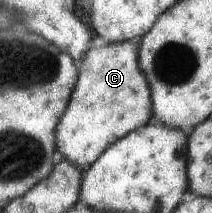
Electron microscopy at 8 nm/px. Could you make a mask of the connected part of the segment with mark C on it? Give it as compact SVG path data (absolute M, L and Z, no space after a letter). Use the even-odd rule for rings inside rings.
M125 41L85 51L73 96L69 98L65 116L61 116L61 124L57 124L55 132L58 157L67 159L81 172L85 172L109 145L139 126L145 126L151 118L149 86L137 66L138 48L138 41Z

